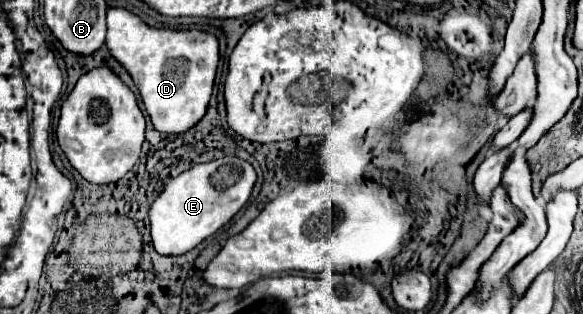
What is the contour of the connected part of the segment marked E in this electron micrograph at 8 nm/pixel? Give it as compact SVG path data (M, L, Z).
M221 157L177 175L153 201L149 211L155 251L165 257L179 257L197 247L203 239L229 223L247 203L255 179L255 169L237 157Z

